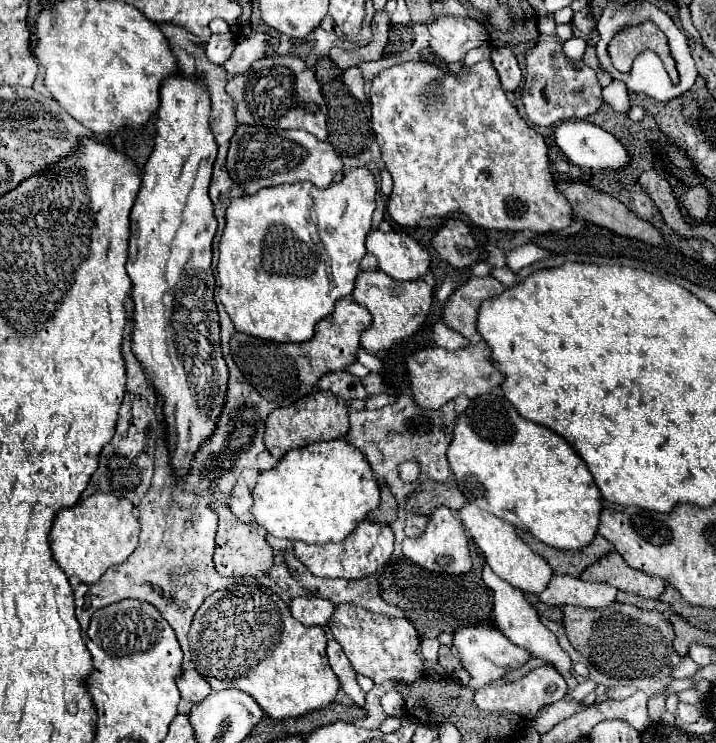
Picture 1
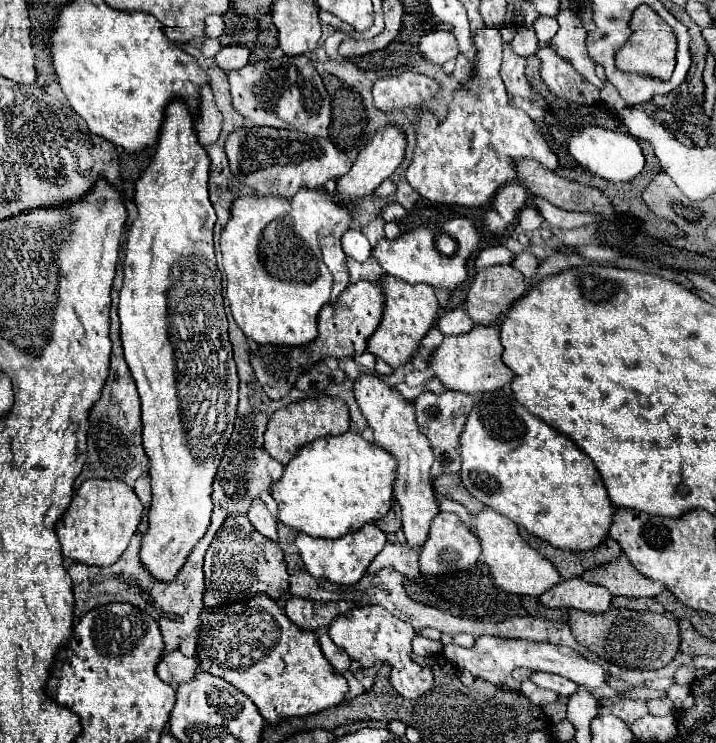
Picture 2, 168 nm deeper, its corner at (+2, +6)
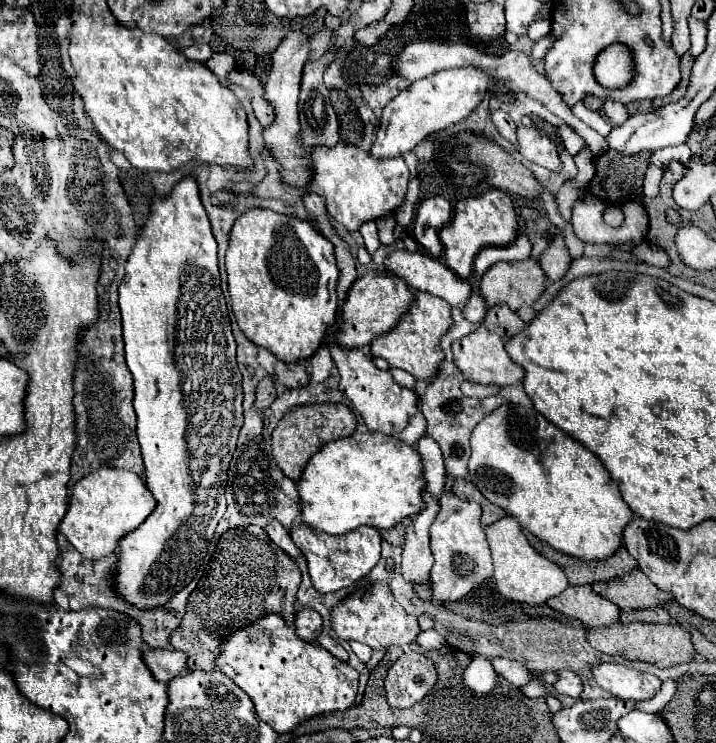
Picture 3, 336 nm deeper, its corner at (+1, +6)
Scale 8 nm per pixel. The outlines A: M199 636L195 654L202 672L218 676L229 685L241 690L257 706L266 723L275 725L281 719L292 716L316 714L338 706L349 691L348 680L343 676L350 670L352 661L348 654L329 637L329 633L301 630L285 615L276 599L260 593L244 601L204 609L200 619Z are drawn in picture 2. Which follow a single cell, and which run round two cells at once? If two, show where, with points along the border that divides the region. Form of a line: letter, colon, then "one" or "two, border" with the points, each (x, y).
A: two, border (318, 634), (317, 641), (324, 658), (335, 670), (342, 674)

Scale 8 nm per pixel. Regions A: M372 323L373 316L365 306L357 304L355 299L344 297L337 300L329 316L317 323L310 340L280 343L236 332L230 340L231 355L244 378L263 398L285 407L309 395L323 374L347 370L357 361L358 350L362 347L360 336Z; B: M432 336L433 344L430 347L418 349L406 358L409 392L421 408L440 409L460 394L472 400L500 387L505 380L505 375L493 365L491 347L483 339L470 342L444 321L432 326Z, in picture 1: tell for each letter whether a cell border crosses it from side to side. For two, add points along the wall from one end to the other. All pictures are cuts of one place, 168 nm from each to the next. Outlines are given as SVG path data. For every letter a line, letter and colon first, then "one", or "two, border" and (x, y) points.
A: one
B: two, border (470, 342), (464, 347), (454, 350), (433, 344)

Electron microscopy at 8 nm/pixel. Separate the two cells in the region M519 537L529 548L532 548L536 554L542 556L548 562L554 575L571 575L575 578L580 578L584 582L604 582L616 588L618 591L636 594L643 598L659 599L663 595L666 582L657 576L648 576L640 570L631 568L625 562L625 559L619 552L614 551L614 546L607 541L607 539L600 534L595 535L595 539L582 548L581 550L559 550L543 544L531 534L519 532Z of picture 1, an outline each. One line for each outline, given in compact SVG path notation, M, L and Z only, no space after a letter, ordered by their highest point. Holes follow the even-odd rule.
M519 532L518 535L529 548L532 548L536 554L539 554L548 562L551 569L553 569L554 575L571 575L580 578L586 568L614 551L614 546L605 537L600 536L599 533L595 535L595 539L591 544L581 550L572 551L547 546L525 532Z
M611 551L610 554L586 568L580 580L604 582L618 591L649 599L659 599L666 586L666 582L657 576L648 576L640 570L631 568L617 551Z

